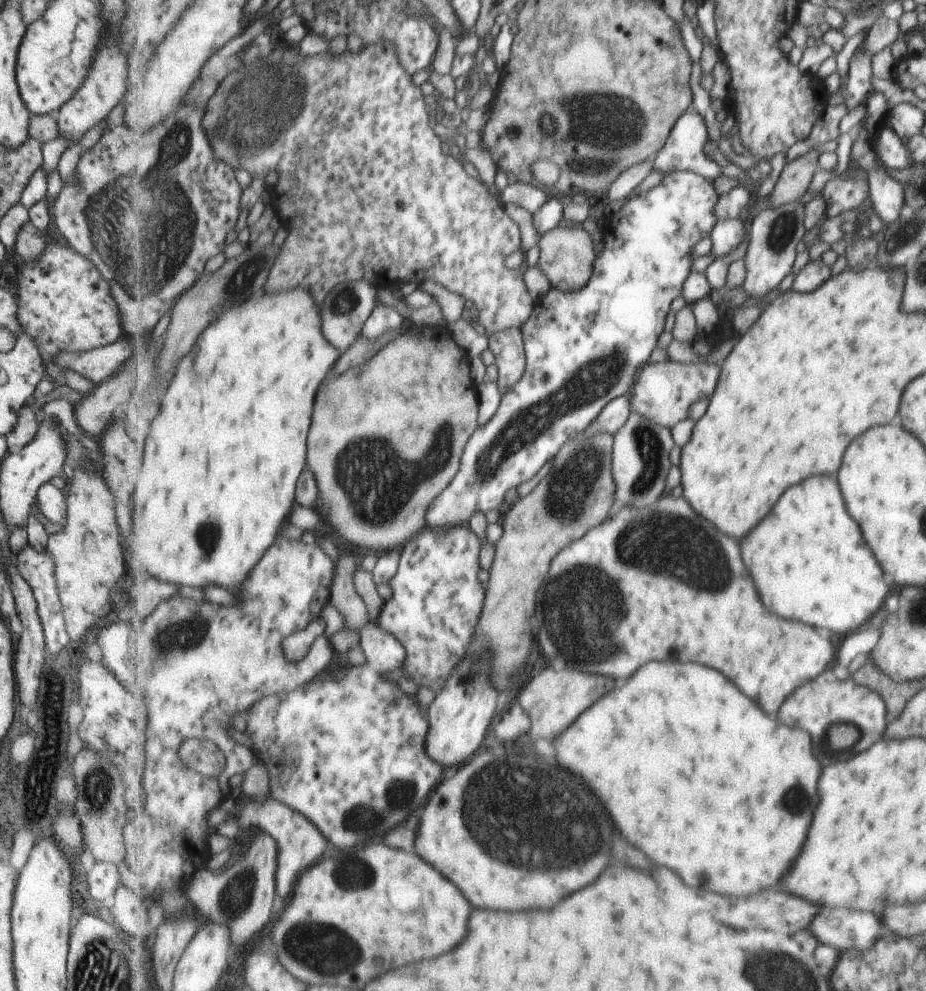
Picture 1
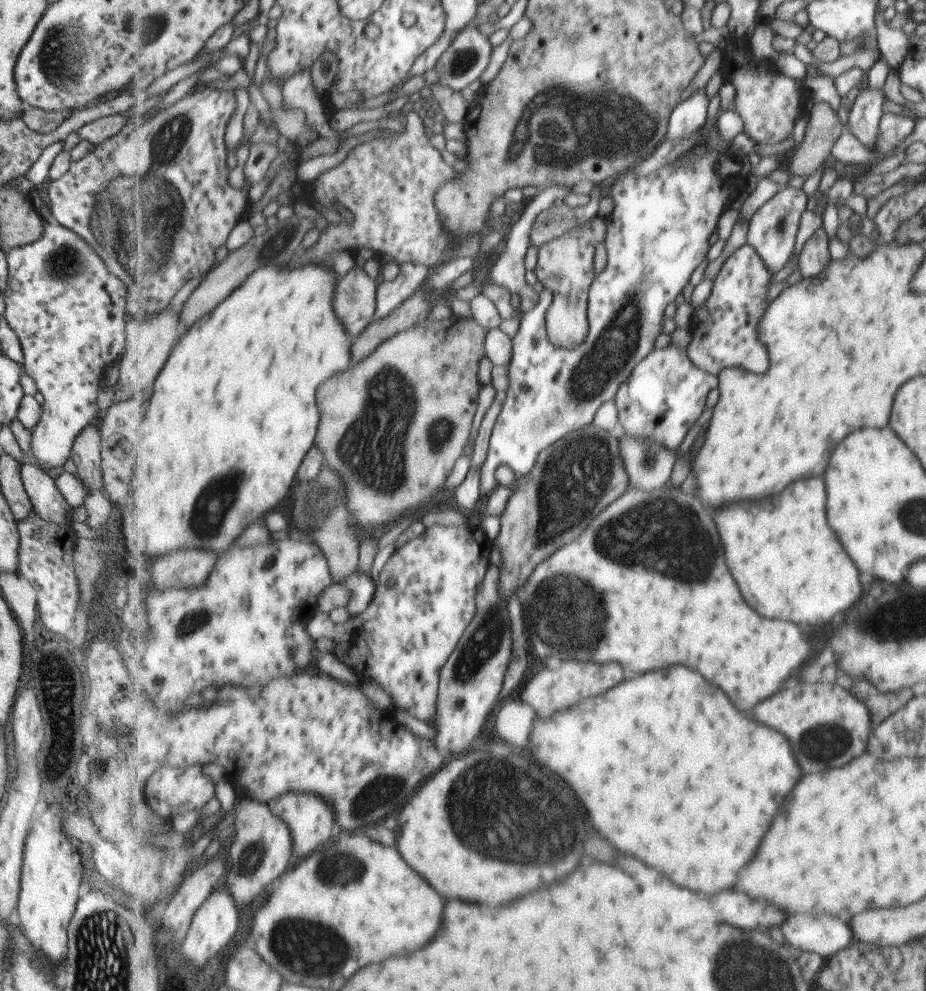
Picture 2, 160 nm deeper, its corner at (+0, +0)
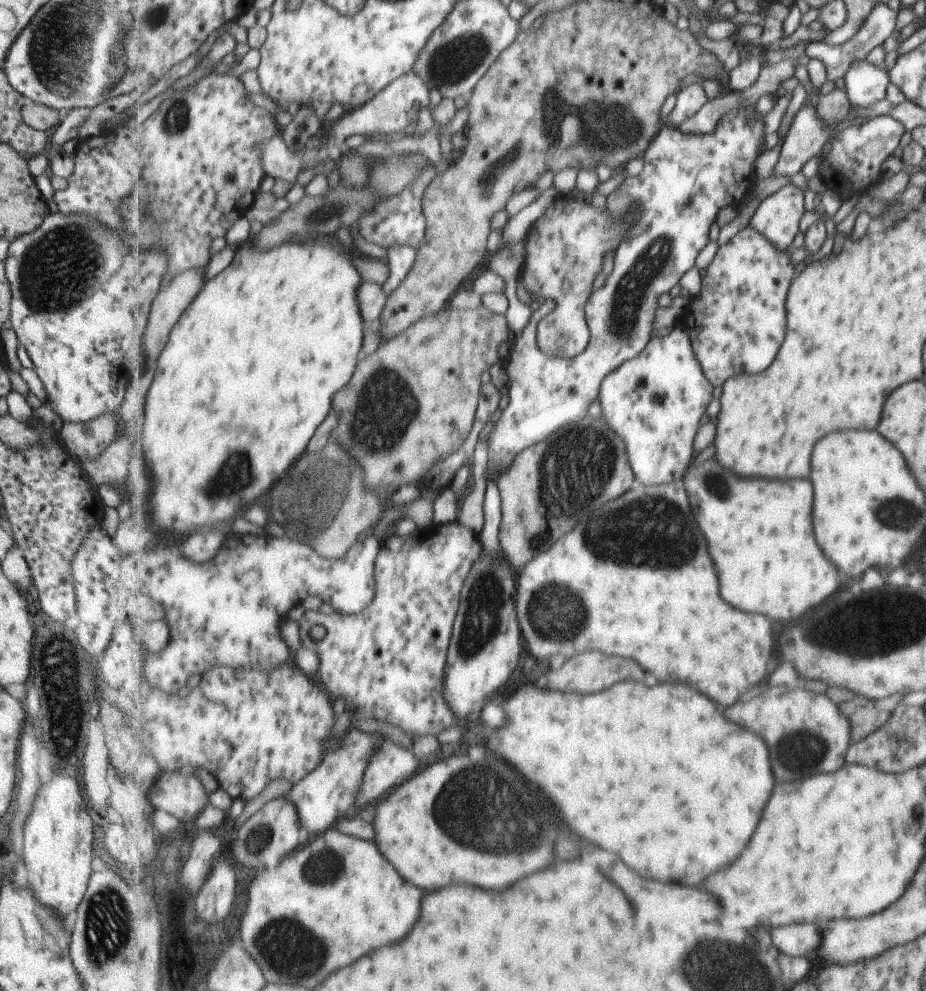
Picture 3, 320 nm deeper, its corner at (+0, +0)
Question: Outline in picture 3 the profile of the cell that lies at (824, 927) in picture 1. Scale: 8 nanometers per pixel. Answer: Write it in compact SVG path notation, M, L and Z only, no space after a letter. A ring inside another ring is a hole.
M793 924L793 926L783 926L783 928L773 928L773 944L789 956L805 956L811 958L809 952L816 950L815 944L819 942L820 932L815 926L803 926L803 924Z

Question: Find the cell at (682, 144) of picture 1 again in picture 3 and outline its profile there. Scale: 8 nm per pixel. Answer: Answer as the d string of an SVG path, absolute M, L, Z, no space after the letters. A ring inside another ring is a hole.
M702 81L680 89L677 92L675 107L669 114L666 124L680 128L680 124L686 121L686 118L696 115L709 99Z

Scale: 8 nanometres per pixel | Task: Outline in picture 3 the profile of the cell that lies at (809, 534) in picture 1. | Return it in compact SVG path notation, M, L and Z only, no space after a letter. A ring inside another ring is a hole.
M715 456L700 464L692 463L683 478L688 495L693 498L693 510L697 512L697 522L713 548L713 560L717 560L717 570L721 572L721 596L735 608L745 612L757 612L779 622L797 620L801 614L823 602L837 588L835 564L826 556L813 540L811 524L812 484L807 479L749 480L725 472Z

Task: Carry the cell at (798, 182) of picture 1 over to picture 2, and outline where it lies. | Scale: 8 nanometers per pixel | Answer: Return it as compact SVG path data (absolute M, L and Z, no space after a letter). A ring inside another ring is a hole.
M813 102L803 138L796 146L789 170L797 176L807 177L830 154L833 143L843 129L836 112L825 102Z

